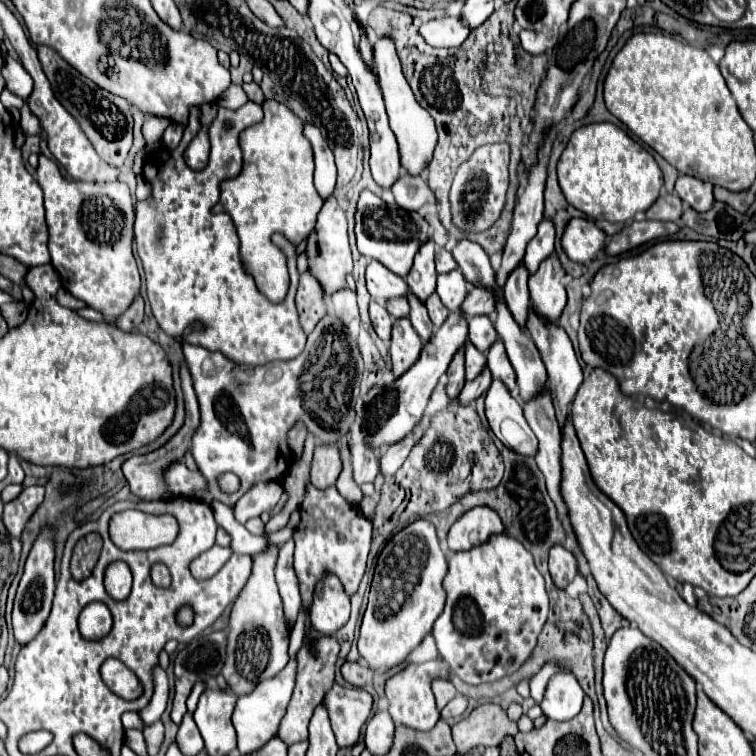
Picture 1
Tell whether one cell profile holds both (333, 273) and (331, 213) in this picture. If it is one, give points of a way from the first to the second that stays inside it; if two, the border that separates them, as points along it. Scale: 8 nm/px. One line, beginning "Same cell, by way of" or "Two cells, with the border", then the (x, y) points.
Same cell, by way of (332, 243)

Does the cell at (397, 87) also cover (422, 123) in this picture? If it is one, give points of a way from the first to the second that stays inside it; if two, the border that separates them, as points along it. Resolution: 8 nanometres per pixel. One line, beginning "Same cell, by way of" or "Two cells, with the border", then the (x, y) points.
Same cell, by way of (409, 105)

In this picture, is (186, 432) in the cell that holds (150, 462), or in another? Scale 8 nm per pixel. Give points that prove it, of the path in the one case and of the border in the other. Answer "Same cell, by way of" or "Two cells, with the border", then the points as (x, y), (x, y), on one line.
Same cell, by way of (172, 453)

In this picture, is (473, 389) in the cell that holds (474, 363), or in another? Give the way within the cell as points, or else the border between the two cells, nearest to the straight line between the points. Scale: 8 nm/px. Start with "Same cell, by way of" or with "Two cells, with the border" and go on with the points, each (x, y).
Two cells, with the border (466, 380), (472, 381), (473, 379), (475, 379), (475, 377), (480, 376), (482, 370), (486, 366)

